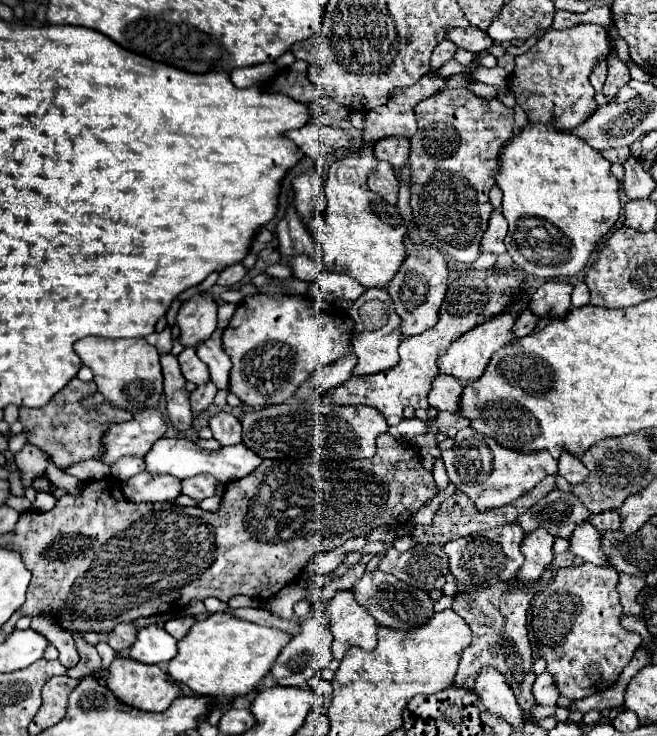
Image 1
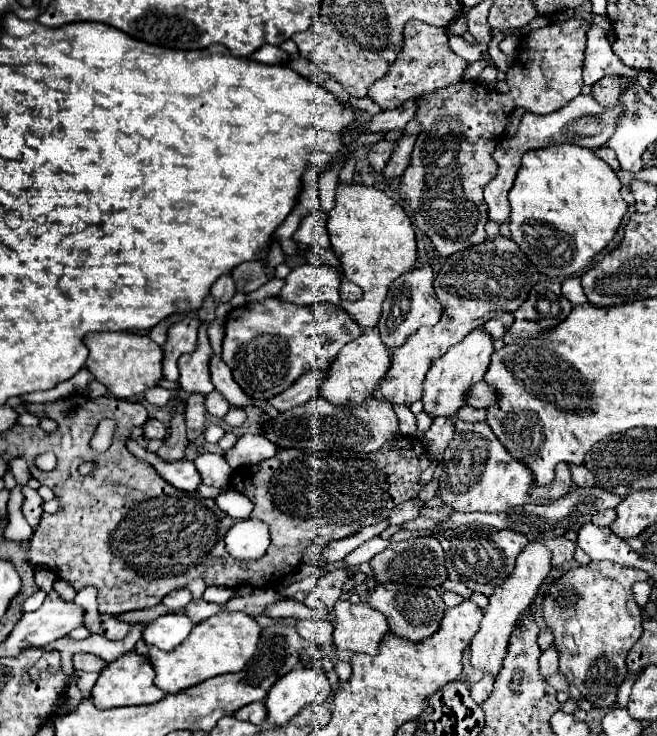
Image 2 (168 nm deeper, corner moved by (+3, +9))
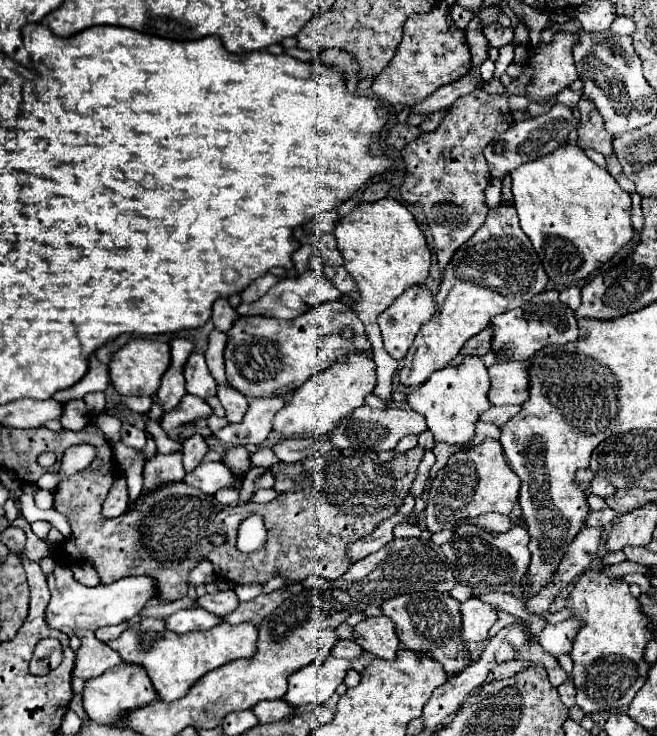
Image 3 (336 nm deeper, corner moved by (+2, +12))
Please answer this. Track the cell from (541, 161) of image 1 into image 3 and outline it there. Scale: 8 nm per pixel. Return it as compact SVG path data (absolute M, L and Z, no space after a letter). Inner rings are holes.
M570 140L566 146L556 148L552 154L546 154L540 160L522 164L522 168L514 170L510 178L512 178L514 208L520 218L520 228L524 230L534 250L538 252L546 274L558 286L570 286L574 284L574 280L582 280L588 274L592 274L604 262L608 262L616 252L620 252L634 234L630 222L630 206L632 206L630 194L618 186L618 182L608 174L608 170L596 166L576 144L576 140Z

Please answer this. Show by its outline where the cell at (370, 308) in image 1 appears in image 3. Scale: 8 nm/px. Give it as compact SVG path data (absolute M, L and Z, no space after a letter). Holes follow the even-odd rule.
M348 352L344 360L338 360L324 372L316 374L302 388L294 390L288 404L274 416L274 430L278 438L290 438L296 434L312 434L324 436L338 424L342 418L350 416L350 412L364 404L364 398L372 394L376 386L376 364L370 352Z

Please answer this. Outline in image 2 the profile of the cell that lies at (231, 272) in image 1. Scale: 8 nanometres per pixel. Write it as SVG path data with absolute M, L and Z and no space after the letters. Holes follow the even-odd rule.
M223 275L217 279L217 283L211 287L211 295L215 303L229 303L231 297L235 295L235 285L231 275Z

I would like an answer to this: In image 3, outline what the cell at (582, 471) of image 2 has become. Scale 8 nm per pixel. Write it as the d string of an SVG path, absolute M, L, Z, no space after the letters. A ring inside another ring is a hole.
M596 476L596 478L590 482L590 492L596 494L596 496L606 498L606 496L612 496L612 494L614 494L614 486L612 486L606 478Z

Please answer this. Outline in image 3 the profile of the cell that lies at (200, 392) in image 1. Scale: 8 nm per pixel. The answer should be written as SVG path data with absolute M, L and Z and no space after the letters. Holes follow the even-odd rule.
M194 434L194 436L186 438L186 440L182 442L184 470L186 470L186 472L194 470L194 466L198 466L198 464L202 462L202 458L204 458L204 454L206 454L206 452L208 452L208 446L206 446L206 442L204 442L204 438L202 438L202 436Z

